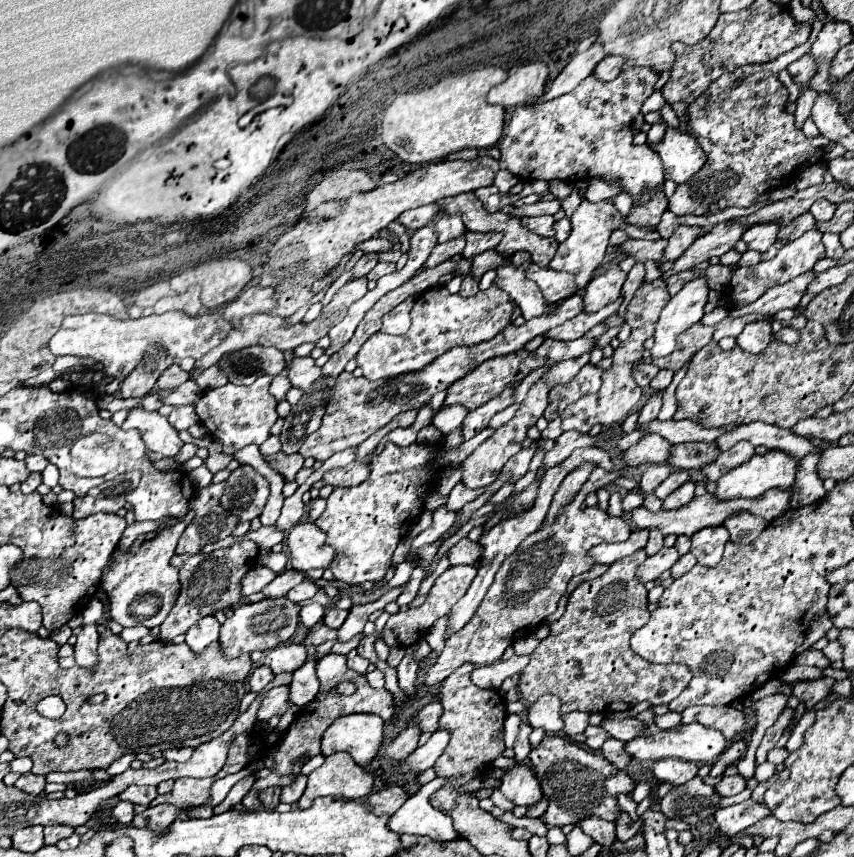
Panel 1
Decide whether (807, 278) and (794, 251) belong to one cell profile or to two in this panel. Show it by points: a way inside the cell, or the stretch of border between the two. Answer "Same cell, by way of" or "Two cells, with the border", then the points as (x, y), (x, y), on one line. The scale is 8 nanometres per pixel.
Two cells, with the border (733, 308), (744, 308), (746, 305), (752, 304), (760, 297), (763, 297), (771, 288), (785, 285), (788, 281), (813, 271)

